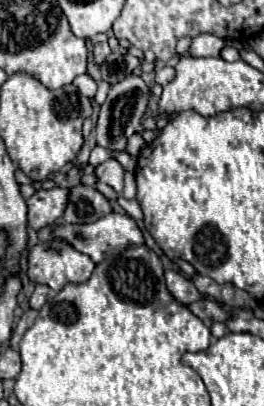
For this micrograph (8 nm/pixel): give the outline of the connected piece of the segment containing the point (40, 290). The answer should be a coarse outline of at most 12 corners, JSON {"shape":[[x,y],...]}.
{"shape":[[36,285],[30,307],[38,311],[47,303],[50,287]]}

